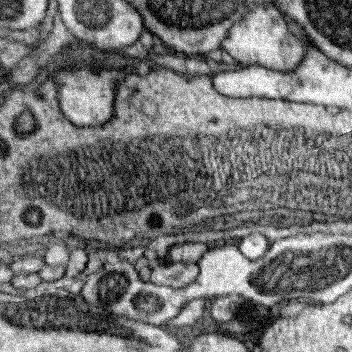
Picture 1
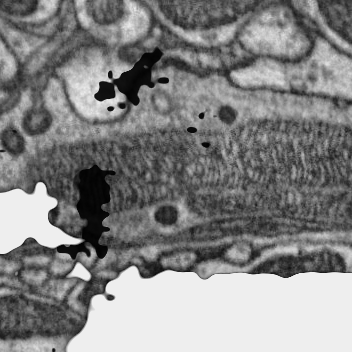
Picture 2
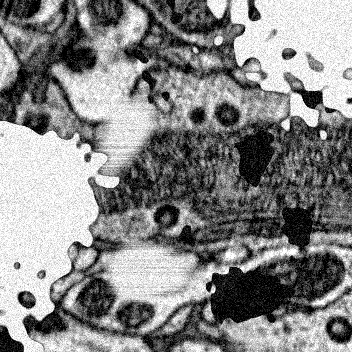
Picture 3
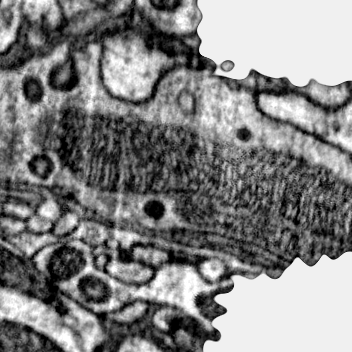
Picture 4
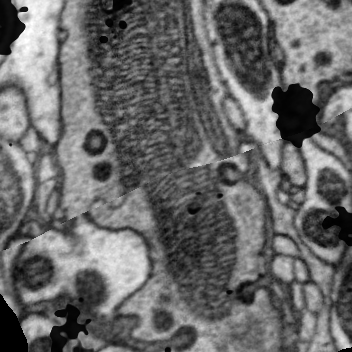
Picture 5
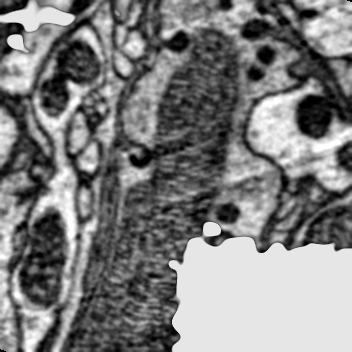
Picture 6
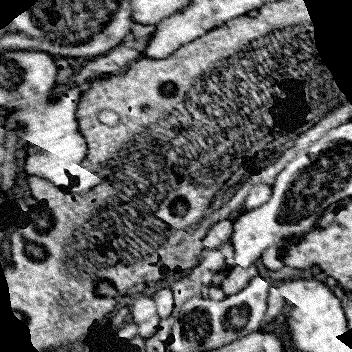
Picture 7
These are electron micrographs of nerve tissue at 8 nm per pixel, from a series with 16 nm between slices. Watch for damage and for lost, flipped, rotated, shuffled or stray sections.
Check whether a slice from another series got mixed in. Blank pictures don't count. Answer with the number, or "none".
none

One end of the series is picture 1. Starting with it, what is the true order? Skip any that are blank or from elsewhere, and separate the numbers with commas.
1, 4, 2, 7, 3, 5, 6

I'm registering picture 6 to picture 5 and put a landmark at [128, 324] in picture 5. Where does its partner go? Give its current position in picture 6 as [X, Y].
[298, 67]

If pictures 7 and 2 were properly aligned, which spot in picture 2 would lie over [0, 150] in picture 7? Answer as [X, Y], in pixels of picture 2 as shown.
[43, 38]

